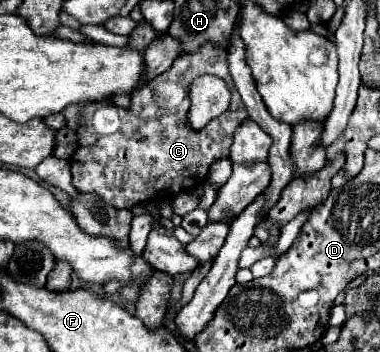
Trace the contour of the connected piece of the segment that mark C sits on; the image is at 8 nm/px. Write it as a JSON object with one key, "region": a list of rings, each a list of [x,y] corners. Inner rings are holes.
{"region":[[[209,45],[209,49],[201,49],[201,53],[179,55],[167,71],[147,82],[143,89],[134,91],[129,110],[119,108],[118,112],[125,114],[124,121],[130,114],[135,114],[135,123],[121,123],[117,133],[99,135],[91,123],[93,111],[95,103],[71,103],[63,111],[65,127],[73,129],[79,139],[79,149],[71,157],[73,185],[81,193],[95,193],[101,201],[121,209],[131,209],[133,205],[151,199],[175,197],[183,191],[191,193],[201,187],[205,183],[209,165],[217,159],[229,157],[233,133],[241,121],[247,119],[245,105],[227,71],[227,53],[213,49],[213,45]],[[209,63],[217,63],[215,77],[221,77],[227,83],[231,91],[231,105],[203,129],[195,131],[187,123],[187,111],[175,111],[175,107],[186,99],[189,84],[197,75],[211,75]]]}

